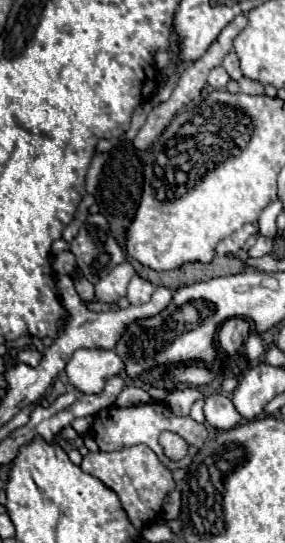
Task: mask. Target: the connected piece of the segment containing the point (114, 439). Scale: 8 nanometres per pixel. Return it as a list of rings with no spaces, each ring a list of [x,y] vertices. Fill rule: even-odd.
[[[146,403],[146,405],[134,405],[134,407],[106,407],[106,409],[102,409],[100,413],[94,415],[92,429],[94,429],[94,439],[96,439],[98,447],[100,447],[100,451],[108,451],[108,453],[110,451],[122,451],[122,449],[132,447],[136,443],[144,443],[144,445],[148,445],[158,455],[158,459],[170,471],[188,467],[190,465],[190,459],[200,451],[200,447],[204,445],[204,441],[208,437],[206,425],[200,425],[200,423],[196,423],[190,417],[178,417],[178,415],[174,415],[168,409],[168,405],[164,405],[164,403]],[[162,431],[174,431],[174,433],[182,435],[188,441],[190,449],[188,449],[188,455],[182,461],[174,463],[174,461],[166,459],[166,455],[164,455],[164,451],[162,451],[162,447],[158,443],[158,435]]]

